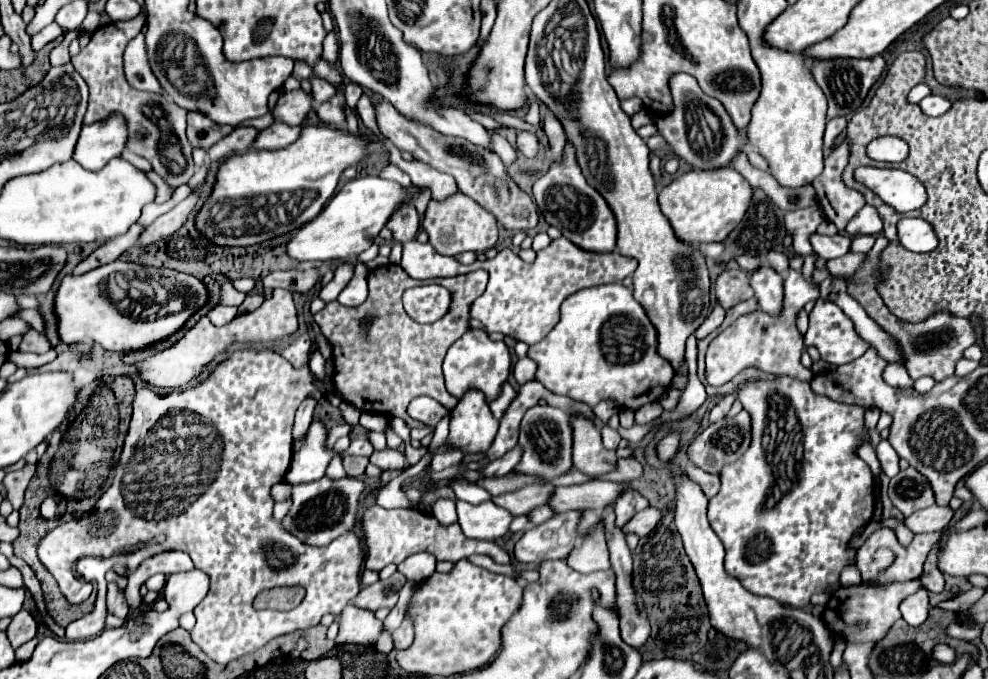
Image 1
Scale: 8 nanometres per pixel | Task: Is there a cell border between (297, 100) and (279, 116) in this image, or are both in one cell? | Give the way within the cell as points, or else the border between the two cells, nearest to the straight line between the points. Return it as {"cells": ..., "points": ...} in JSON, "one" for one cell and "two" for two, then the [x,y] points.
{"cells":"one","points":[[288,106]]}

